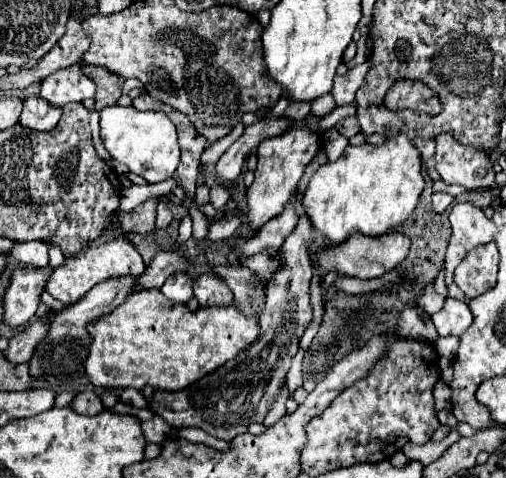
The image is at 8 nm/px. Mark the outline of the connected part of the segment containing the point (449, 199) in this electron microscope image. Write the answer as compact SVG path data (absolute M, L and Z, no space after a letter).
M433 193L431 199L433 199L435 213L443 213L453 203L453 195L449 195L449 193Z

